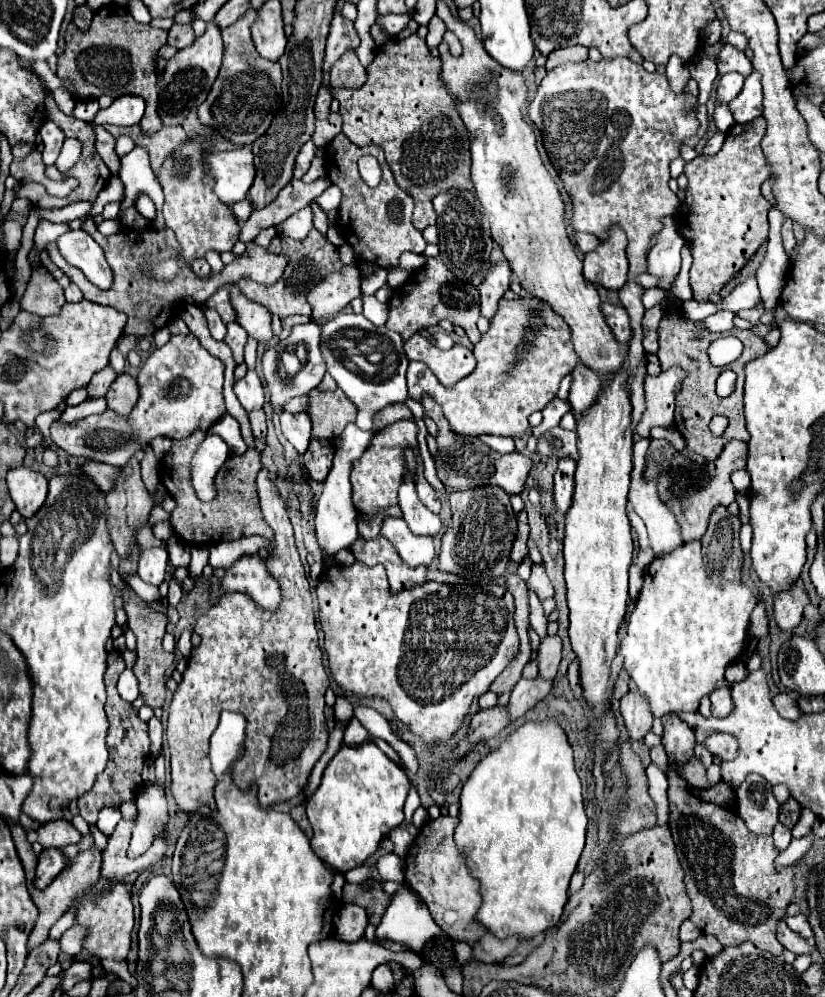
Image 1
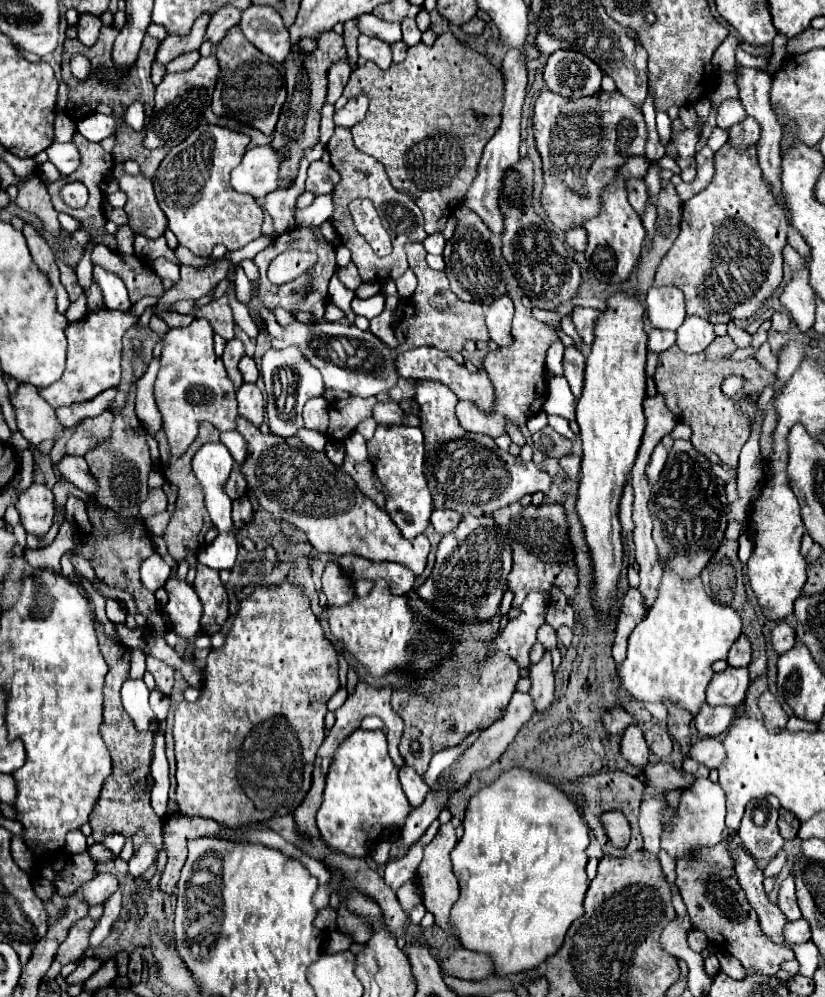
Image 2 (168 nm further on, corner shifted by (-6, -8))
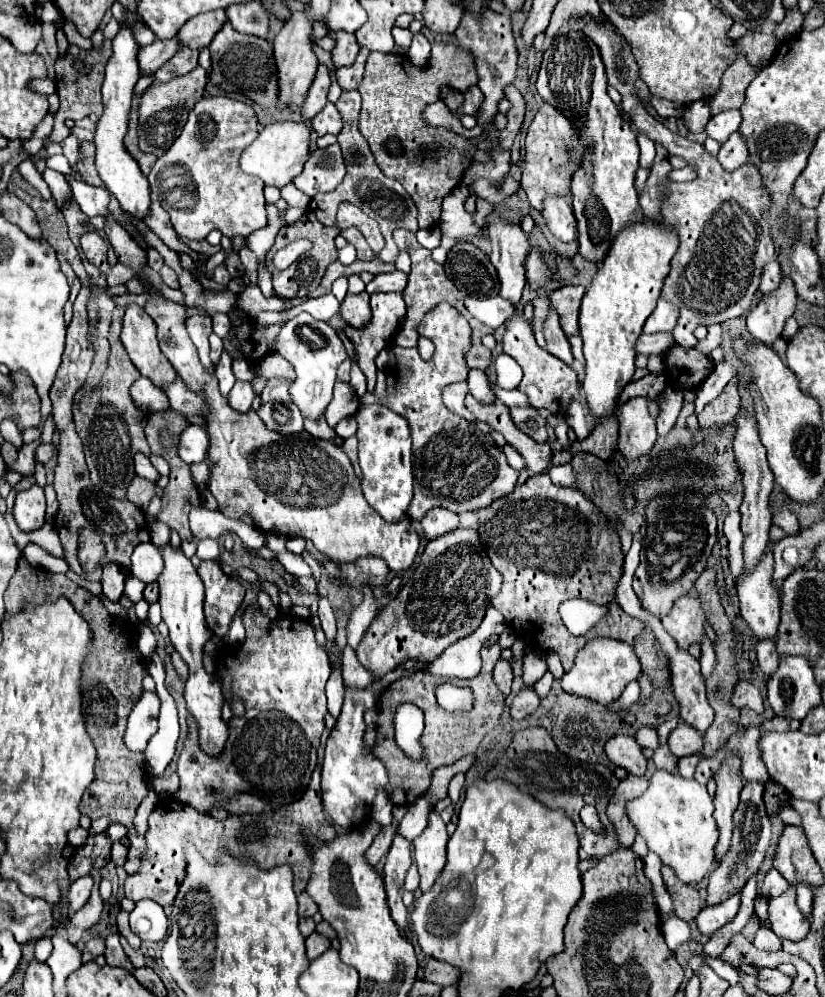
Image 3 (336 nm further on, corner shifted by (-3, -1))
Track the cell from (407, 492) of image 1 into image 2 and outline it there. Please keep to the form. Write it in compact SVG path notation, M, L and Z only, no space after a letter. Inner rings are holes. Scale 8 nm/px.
M378 424L376 432L372 436L372 440L366 442L368 446L368 458L374 464L374 472L382 484L382 494L384 494L384 510L390 516L390 520L400 528L400 534L404 538L414 538L418 534L422 534L426 530L426 526L430 524L430 514L432 514L432 498L428 496L428 486L426 486L426 478L422 472L422 464L424 464L424 436L420 428L410 428L410 426L402 426L402 424L394 424L394 426L386 426L386 424Z

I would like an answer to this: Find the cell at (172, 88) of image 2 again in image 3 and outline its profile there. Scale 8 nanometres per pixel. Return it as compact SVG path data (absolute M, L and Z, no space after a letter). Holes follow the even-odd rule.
M199 65L187 75L175 77L167 83L153 83L143 95L139 103L139 147L145 153L163 155L169 145L181 135L181 129L189 117L189 111L197 101L203 99L203 91L207 85L207 71Z

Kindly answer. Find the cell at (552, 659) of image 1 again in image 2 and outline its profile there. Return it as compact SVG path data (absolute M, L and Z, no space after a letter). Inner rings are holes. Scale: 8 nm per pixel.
M550 650L544 652L542 660L538 664L532 664L530 668L530 696L536 704L536 712L544 712L550 708L554 700L554 668L552 668L552 656Z

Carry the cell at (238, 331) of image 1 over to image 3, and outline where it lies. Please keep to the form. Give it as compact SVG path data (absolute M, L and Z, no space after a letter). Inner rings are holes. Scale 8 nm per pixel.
M223 351L221 361L217 363L215 375L217 375L217 379L219 379L219 389L221 389L221 393L227 397L229 391L231 391L231 385L235 383L235 375L233 375L233 371L231 371L231 357L229 357L229 353Z

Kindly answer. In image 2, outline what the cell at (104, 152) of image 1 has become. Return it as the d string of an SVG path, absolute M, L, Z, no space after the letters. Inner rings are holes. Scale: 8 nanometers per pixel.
M124 164L114 166L114 176L120 180L120 190L128 194L128 202L124 206L128 214L128 226L134 234L142 234L146 238L160 238L166 232L168 220L162 208L156 204L152 182L144 176L128 176L122 172Z

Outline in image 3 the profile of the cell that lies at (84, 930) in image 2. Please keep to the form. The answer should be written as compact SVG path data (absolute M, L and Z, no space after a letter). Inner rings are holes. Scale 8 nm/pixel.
M95 871L91 873L95 877L95 887L93 887L93 893L89 897L89 901L85 903L83 909L79 909L71 919L69 919L69 925L67 925L67 939L71 945L77 945L83 931L91 929L99 917L101 917L101 911L103 911L103 901L99 897L99 881L101 881L101 875Z

